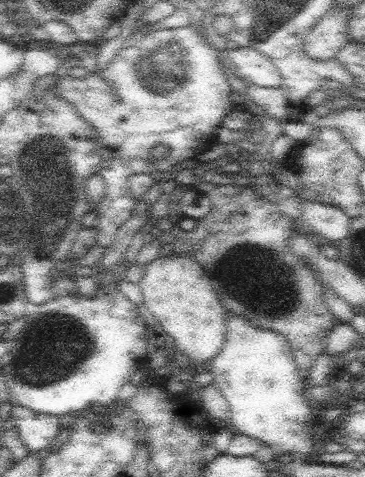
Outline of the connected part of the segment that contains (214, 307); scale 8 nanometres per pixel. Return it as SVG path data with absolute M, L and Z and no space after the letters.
M162 254L145 265L144 275L138 284L154 318L176 340L177 352L186 356L186 362L192 366L198 364L198 368L193 370L209 369L226 342L226 312L200 261L188 255Z

